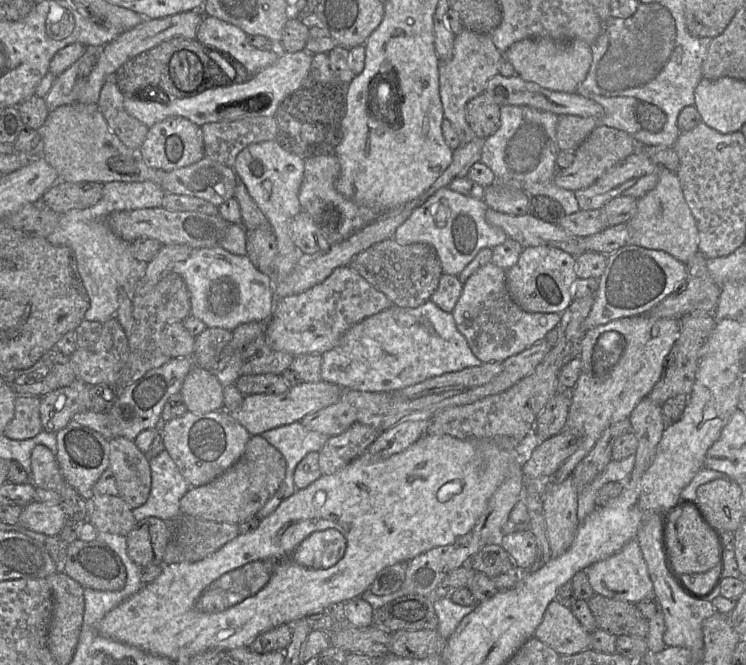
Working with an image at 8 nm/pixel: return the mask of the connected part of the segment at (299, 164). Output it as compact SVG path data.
M277 140L248 145L237 155L234 163L234 171L270 222L276 238L278 251L273 262L273 272L269 276L274 288L290 274L300 255L290 237L289 225L302 210L299 191L304 177L304 165L303 157L286 150Z

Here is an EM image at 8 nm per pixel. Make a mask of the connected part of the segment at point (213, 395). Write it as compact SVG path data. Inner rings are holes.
M193 367L186 375L179 394L188 412L205 414L224 407L223 386L213 371Z

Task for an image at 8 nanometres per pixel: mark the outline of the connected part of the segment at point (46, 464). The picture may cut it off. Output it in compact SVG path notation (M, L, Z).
M38 445L32 450L30 482L36 488L55 492L66 483L56 456L45 446Z

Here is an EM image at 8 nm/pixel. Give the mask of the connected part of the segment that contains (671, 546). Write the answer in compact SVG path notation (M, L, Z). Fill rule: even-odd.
M684 503L673 511L667 530L667 544L673 567L680 575L702 574L718 564L716 539L692 504Z

